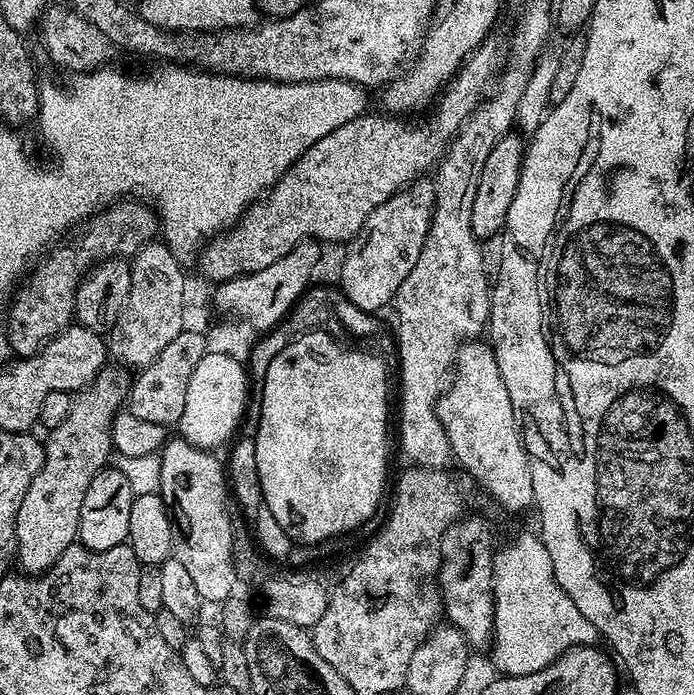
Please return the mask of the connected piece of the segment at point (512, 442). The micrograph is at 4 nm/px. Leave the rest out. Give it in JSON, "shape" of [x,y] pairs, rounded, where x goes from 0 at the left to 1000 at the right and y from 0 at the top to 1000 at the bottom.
{"shape":[[[670,492],[663,496],[648,551],[628,577],[628,594],[643,619],[656,666],[663,666],[729,735],[755,737],[769,725],[761,649],[755,645],[755,629],[741,596],[741,584],[735,578],[735,567],[729,567],[729,550],[723,550],[723,537],[718,534],[718,521],[709,502],[702,494],[686,494],[692,492]]]}

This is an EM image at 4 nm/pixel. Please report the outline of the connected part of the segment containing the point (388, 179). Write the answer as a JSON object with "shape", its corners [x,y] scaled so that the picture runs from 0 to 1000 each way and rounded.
{"shape":[[[713,55],[696,58],[683,73],[669,85],[669,94],[657,102],[651,117],[640,125],[631,142],[627,145],[625,154],[621,157],[622,168],[618,173],[599,173],[605,170],[578,170],[571,164],[546,164],[548,167],[535,167],[526,164],[510,170],[504,176],[499,176],[493,181],[487,181],[487,187],[481,187],[476,193],[470,193],[470,199],[458,199],[458,204],[452,204],[452,210],[447,210],[416,239],[409,252],[399,259],[395,269],[379,285],[360,294],[357,301],[352,304],[350,311],[329,329],[327,334],[318,334],[317,338],[305,341],[285,364],[285,376],[288,374],[288,391],[297,401],[304,406],[316,406],[320,403],[336,403],[340,397],[353,397],[362,391],[372,388],[383,388],[383,383],[401,377],[401,371],[406,371],[406,365],[418,365],[418,360],[424,360],[424,354],[429,354],[441,344],[451,344],[457,348],[468,348],[467,345],[491,345],[500,348],[510,344],[516,337],[516,331],[522,331],[522,319],[527,319],[527,314],[533,314],[533,308],[539,308],[539,302],[545,296],[550,296],[550,291],[556,291],[556,285],[562,285],[569,276],[576,276],[586,268],[595,265],[599,259],[607,258],[612,250],[621,249],[628,237],[634,235],[634,229],[644,219],[647,207],[657,196],[659,187],[674,174],[674,167],[690,150],[707,134],[719,108],[729,96],[729,63]]]}

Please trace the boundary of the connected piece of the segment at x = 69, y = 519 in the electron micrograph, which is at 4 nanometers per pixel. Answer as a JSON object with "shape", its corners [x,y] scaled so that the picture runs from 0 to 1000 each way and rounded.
{"shape":[[[148,528],[125,558],[105,568],[101,596],[89,613],[73,617],[68,623],[69,633],[62,635],[63,663],[46,685],[43,705],[37,705],[37,717],[32,728],[26,728],[23,741],[20,800],[36,824],[69,822],[102,783],[111,781],[118,717],[124,717],[135,682],[148,676],[164,650],[161,609],[180,580],[182,560],[187,553],[186,544],[183,547],[177,538],[171,528]]]}

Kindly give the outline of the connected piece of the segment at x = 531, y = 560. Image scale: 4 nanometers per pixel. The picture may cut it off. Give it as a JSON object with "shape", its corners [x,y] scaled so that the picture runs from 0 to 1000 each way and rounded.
{"shape":[[[777,770],[749,771],[738,777],[709,803],[712,837],[712,901],[706,940],[715,967],[728,973],[769,970],[798,953],[816,935],[860,925],[862,911],[827,872],[821,855],[804,843],[793,791]]]}

